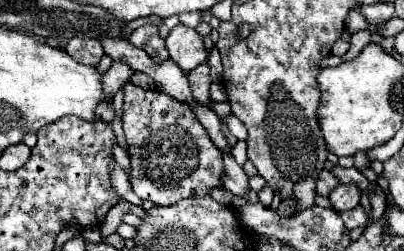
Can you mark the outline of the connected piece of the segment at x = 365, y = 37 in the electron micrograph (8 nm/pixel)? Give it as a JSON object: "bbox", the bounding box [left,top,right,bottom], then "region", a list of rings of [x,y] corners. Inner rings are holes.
{"bbox":[342,30,371,61],"region":[[[360,30],[351,35],[351,49],[353,52],[347,52],[342,58],[345,61],[354,59],[360,51],[371,41],[371,33],[369,30]]]}

